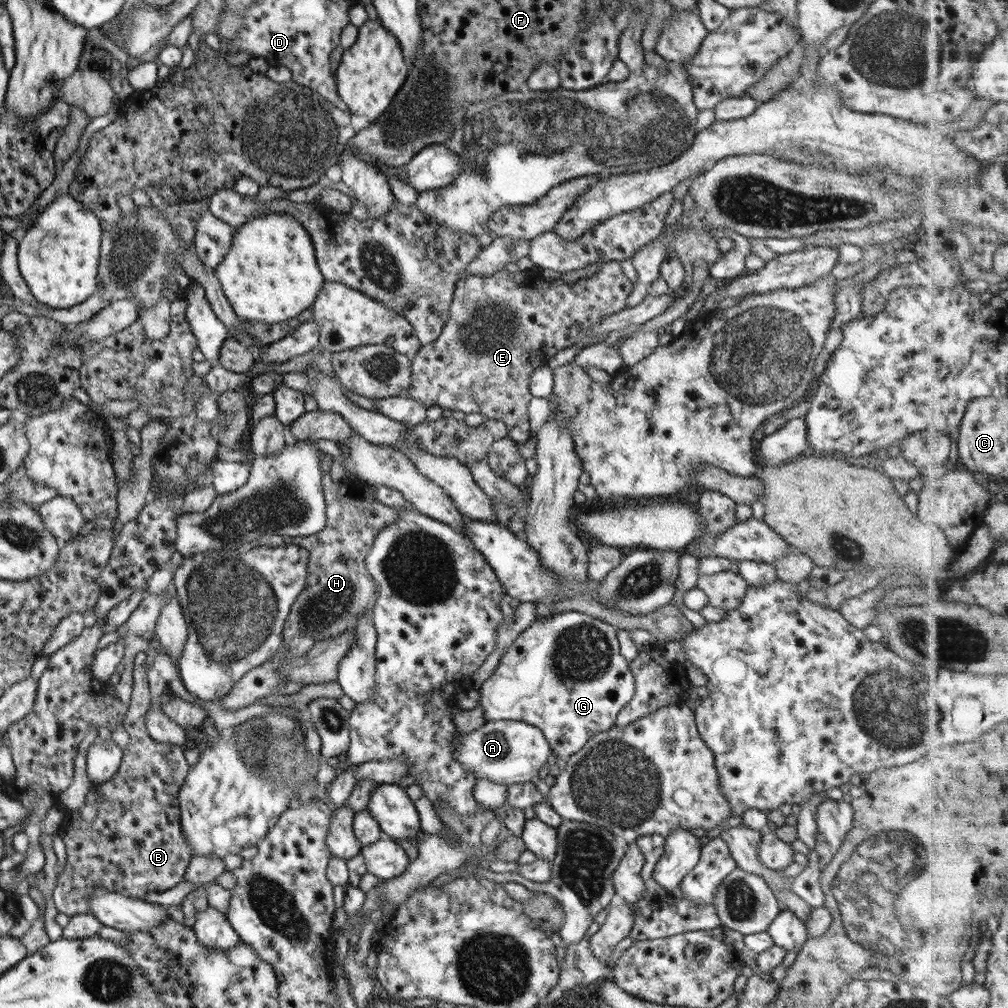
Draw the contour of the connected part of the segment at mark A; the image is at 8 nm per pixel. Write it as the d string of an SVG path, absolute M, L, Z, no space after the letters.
M519 720L485 721L469 734L459 732L457 744L454 744L452 750L454 759L470 770L475 778L505 785L525 783L537 777L539 768L545 764L550 754L543 733Z

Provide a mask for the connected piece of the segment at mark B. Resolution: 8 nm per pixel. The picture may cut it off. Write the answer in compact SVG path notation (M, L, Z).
M139 664L132 667L131 699L123 721L123 728L129 735L129 740L122 749L121 764L109 780L87 789L86 802L81 808L65 816L65 828L60 838L65 848L66 865L52 890L52 900L57 912L68 917L87 913L86 900L92 890L98 888L135 899L144 898L152 892L165 892L179 884L192 857L179 826L180 808L177 800L179 787L183 784L190 766L184 759L181 746L154 742L145 730L144 719L150 706L147 667Z

